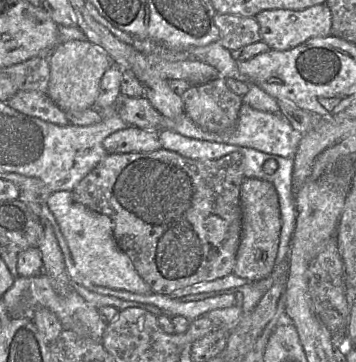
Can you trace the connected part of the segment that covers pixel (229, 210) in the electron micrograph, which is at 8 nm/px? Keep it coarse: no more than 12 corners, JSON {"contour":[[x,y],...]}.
{"contour":[[107,154],[72,190],[153,293],[233,273],[245,158]]}

